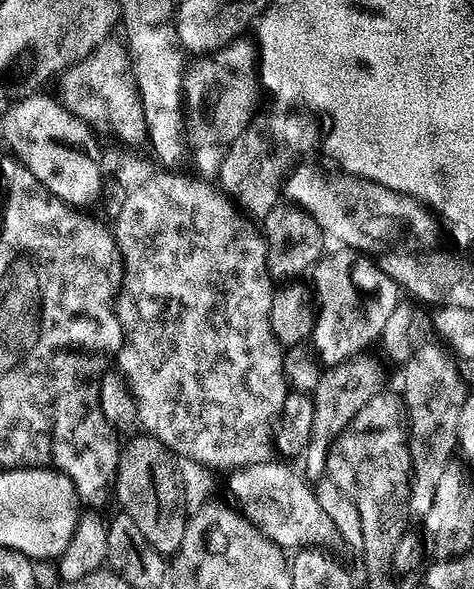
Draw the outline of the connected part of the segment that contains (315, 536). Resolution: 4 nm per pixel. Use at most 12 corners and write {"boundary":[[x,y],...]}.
{"boundary":[[271,461],[235,470],[241,513],[283,550],[345,541],[313,486]]}

